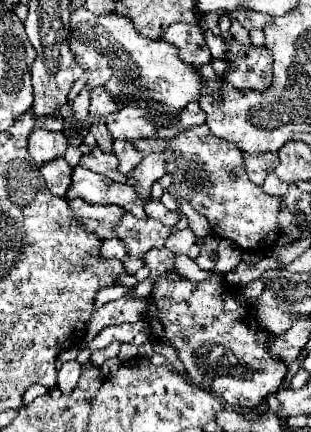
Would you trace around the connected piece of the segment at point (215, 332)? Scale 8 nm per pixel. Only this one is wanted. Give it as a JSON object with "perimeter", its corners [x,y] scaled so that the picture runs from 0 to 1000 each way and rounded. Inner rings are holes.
{"perimeter":[[[534,574],[482,579],[463,616],[489,625],[482,644],[502,644],[469,722],[482,764],[495,782],[534,787],[572,810],[630,894],[675,903],[740,944],[765,949],[823,944],[862,912],[913,898],[926,847],[855,806],[855,796],[881,787],[881,773],[830,755],[820,727],[804,731],[801,715],[759,694],[720,639],[675,639],[656,653],[547,653],[534,630],[559,620],[559,606],[553,583]]]}

